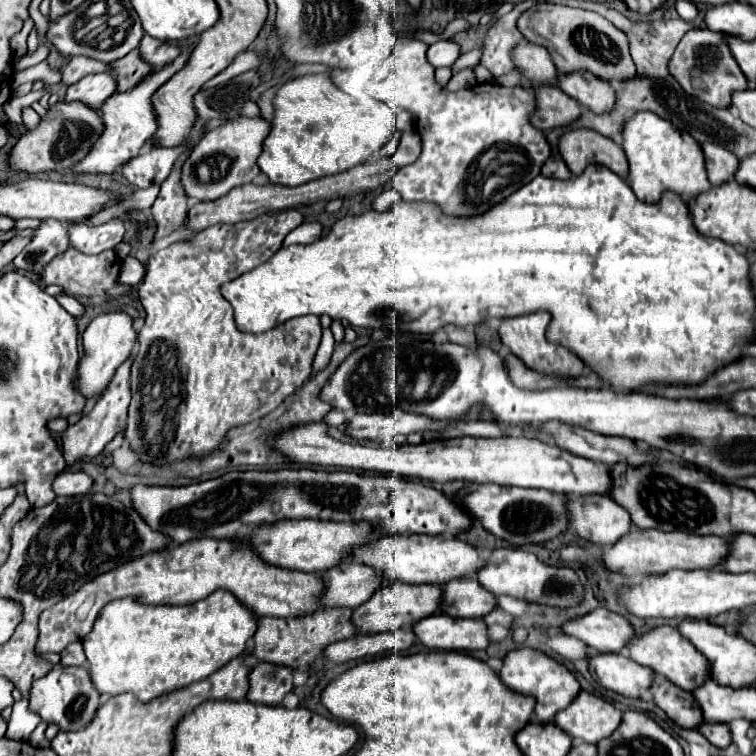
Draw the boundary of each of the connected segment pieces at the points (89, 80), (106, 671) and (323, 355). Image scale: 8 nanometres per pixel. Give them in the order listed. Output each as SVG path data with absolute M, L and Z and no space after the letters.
M100 72L100 74L88 74L82 80L78 80L76 84L68 86L66 90L66 100L80 100L96 110L100 110L102 102L116 90L116 80L114 76Z
M218 590L212 592L208 598L188 606L144 606L130 598L112 600L100 610L92 632L84 638L82 644L90 662L92 684L100 694L114 696L122 692L132 692L140 702L148 702L160 694L208 678L230 660L238 658L246 650L246 644L254 636L254 632L254 614L246 606L242 606L236 596Z
M324 328L324 336L322 336L322 342L320 342L320 348L316 352L316 358L314 358L314 372L322 370L330 356L332 356L332 350L334 350L334 336L332 336L332 330L330 328Z

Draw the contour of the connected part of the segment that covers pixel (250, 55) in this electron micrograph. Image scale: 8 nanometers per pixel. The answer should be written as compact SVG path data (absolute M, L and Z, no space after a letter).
M242 52L224 72L220 72L214 80L210 80L208 84L204 84L204 88L222 84L222 82L226 82L226 80L230 80L230 78L234 78L234 76L238 76L238 74L244 74L244 72L256 68L258 64L260 64L260 58L258 58L256 52Z

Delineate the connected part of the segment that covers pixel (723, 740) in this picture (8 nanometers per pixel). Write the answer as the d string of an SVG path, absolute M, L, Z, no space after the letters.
M702 722L702 724L698 726L698 732L700 732L702 736L706 736L716 748L726 748L726 746L732 742L728 724L706 724L706 722Z

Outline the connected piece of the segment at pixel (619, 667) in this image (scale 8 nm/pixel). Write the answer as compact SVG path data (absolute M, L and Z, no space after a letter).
M594 654L588 662L596 682L622 696L640 698L640 692L648 690L654 680L654 672L650 668L630 662L624 654Z

